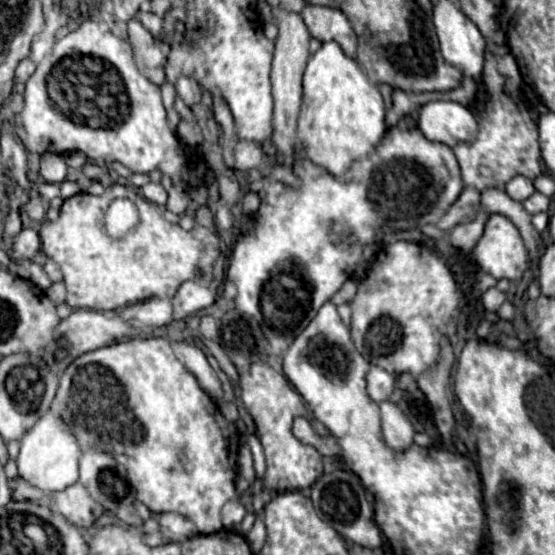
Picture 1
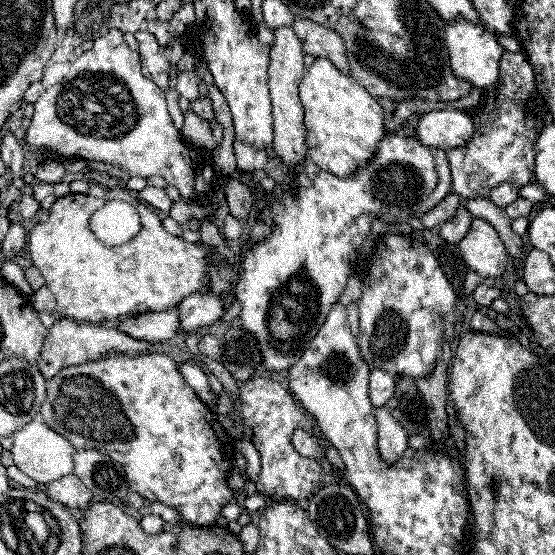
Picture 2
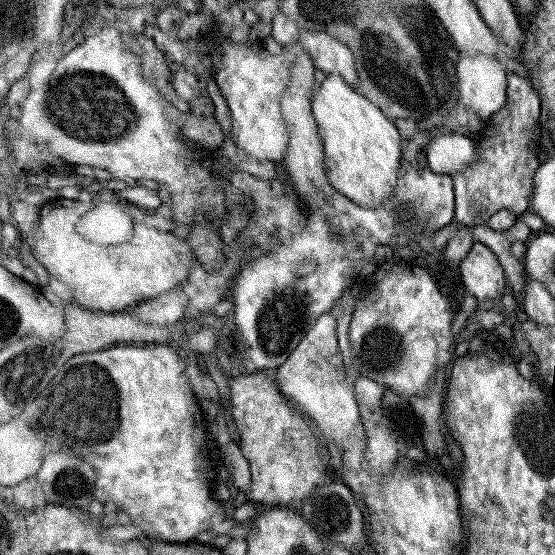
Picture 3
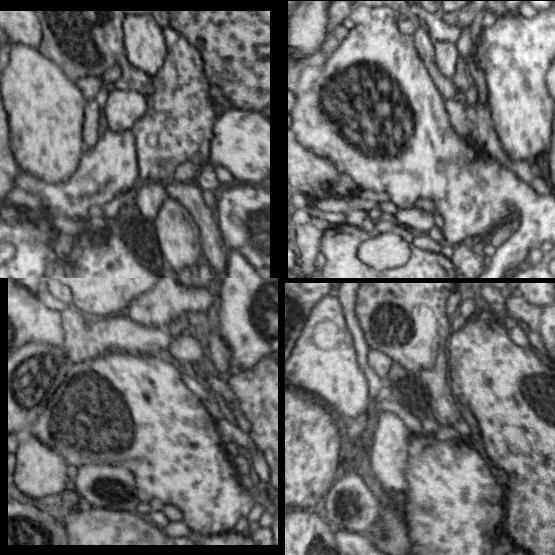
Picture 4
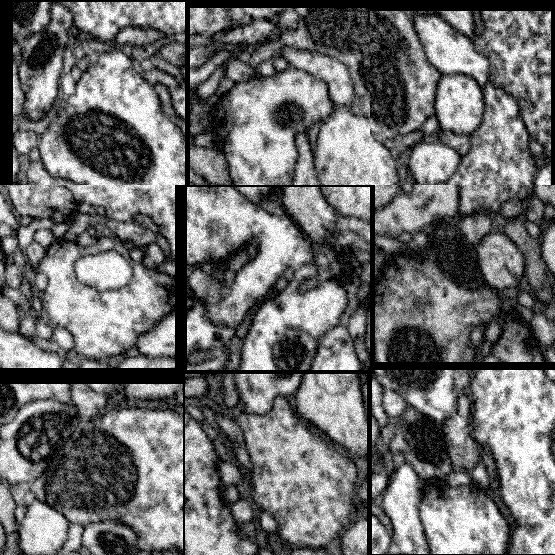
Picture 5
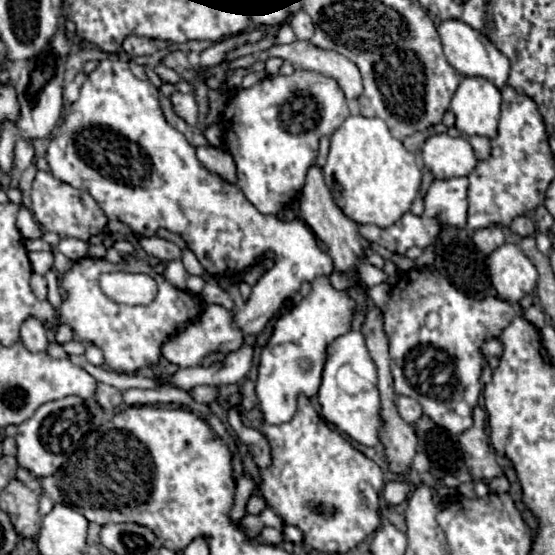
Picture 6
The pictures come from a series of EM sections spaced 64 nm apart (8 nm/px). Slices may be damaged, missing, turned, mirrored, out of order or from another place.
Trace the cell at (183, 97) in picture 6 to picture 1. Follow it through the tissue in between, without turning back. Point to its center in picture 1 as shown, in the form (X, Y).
(191, 93)

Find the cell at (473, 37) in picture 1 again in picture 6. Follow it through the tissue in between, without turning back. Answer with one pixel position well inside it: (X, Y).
(476, 105)

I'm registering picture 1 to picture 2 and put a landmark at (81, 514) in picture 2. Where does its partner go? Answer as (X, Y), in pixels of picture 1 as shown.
(83, 527)

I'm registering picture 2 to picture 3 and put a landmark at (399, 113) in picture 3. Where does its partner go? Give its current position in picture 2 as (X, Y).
(385, 92)

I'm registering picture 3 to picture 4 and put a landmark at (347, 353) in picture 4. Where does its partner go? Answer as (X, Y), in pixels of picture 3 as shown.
(336, 375)

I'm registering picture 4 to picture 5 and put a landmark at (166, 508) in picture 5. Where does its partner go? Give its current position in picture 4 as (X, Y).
(165, 459)

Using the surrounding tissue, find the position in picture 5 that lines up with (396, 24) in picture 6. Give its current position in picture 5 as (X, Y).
(378, 26)

